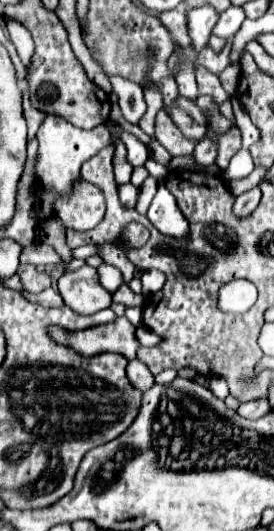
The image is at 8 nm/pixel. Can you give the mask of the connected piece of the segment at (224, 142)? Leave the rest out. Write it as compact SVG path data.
M230 129L228 133L224 133L218 141L218 159L216 159L216 165L226 169L228 167L228 161L230 157L240 149L240 131L238 129Z

